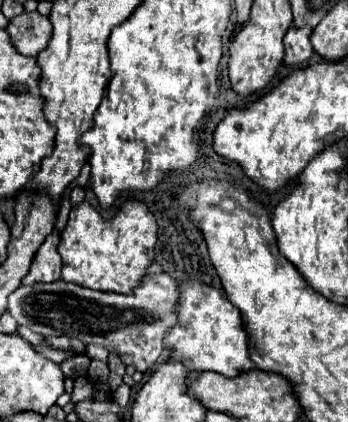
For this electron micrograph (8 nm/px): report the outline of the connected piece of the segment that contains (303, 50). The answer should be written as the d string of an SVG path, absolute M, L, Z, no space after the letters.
M290 26L290 30L284 36L284 50L286 50L284 62L288 66L300 66L308 62L308 58L314 54L314 48L310 44L310 34L312 34L312 28L308 26L302 26L302 28Z

